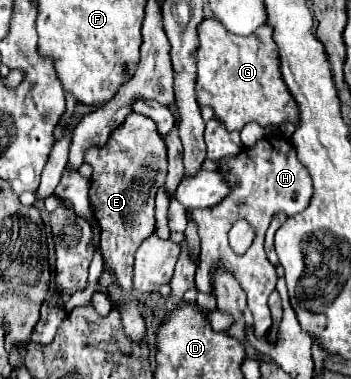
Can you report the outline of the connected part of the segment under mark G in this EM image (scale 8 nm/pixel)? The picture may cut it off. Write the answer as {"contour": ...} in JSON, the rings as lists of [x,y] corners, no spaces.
{"contour":[[[216,18],[202,20],[198,26],[200,46],[194,54],[196,58],[196,98],[200,100],[200,108],[208,106],[214,110],[214,116],[228,128],[228,130],[242,130],[248,122],[258,122],[260,126],[282,124],[286,120],[298,120],[298,108],[294,98],[290,96],[282,76],[280,76],[280,62],[276,44],[272,40],[272,26],[264,24],[250,36],[234,36],[224,30],[224,26]]]}

